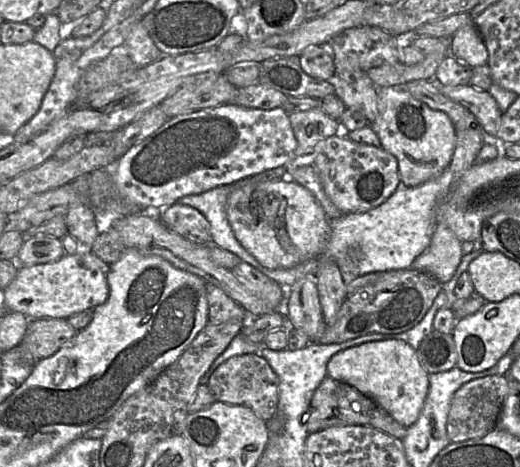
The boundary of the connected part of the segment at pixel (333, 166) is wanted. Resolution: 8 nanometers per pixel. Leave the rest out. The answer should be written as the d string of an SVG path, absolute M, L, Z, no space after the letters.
M338 135L325 139L311 156L327 196L344 214L363 213L384 203L400 186L398 161L383 149Z

